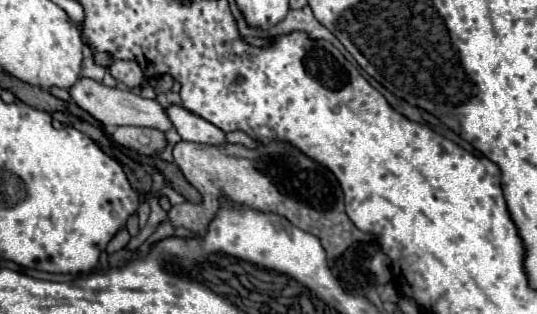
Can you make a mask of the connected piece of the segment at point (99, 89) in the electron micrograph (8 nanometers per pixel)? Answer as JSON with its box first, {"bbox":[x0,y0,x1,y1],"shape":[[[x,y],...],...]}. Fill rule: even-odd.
{"bbox":[68,78,172,132],"shape":[[[78,78],[78,82],[68,88],[68,92],[70,92],[70,100],[78,104],[82,110],[86,110],[88,114],[92,114],[106,128],[106,132],[110,132],[110,128],[116,126],[150,127],[162,132],[172,128],[170,118],[164,114],[164,108],[156,100],[146,100],[134,92],[120,90],[120,88],[110,92],[110,86],[104,86],[102,82],[96,82],[92,78]]]}

